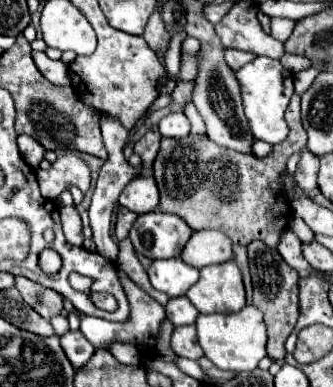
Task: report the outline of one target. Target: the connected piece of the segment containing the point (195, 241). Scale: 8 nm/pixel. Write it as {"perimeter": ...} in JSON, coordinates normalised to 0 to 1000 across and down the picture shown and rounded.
{"perimeter":[[[586,597],[544,654],[544,669],[592,695],[676,680],[694,664],[694,618],[664,597]]]}

